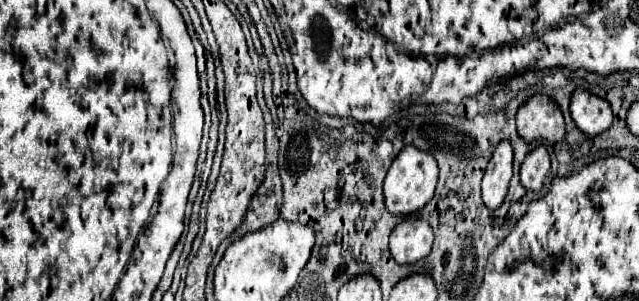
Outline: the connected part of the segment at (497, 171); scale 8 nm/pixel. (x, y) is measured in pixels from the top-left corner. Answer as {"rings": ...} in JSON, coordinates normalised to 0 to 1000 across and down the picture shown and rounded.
{"rings":[[[784,465],[768,518],[768,538],[759,558],[759,585],[753,605],[756,671],[765,698],[778,698],[793,645],[800,598],[800,538],[803,538],[800,478],[797,465]]]}

